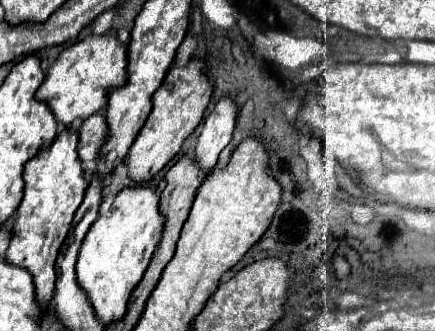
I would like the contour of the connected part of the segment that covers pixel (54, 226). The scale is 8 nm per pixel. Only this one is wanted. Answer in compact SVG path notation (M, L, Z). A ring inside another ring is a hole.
M63 130L53 144L39 156L29 160L23 170L23 198L17 208L17 218L13 224L11 244L5 252L5 260L13 266L25 268L33 276L35 300L47 310L55 290L55 260L69 234L73 216L83 202L87 190L87 178L77 156L77 132Z

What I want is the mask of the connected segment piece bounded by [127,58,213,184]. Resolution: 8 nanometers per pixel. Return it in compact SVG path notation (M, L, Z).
M195 58L189 60L189 64L183 68L171 68L165 78L165 84L153 94L151 114L129 150L127 176L133 182L137 182L137 184L151 182L155 178L155 174L161 172L173 160L173 156L181 150L185 138L203 120L203 114L209 106L211 92L213 92L213 84L205 76L203 68L205 68L205 62L195 60Z

